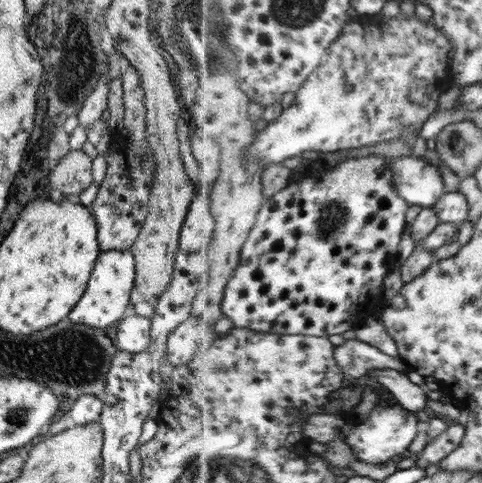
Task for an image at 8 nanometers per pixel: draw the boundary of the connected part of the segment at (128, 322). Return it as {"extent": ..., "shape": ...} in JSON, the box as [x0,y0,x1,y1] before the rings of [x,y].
{"extent":[116,312,150,352],"shape":[[[129,312],[116,323],[117,351],[143,352],[150,343],[150,321]]]}

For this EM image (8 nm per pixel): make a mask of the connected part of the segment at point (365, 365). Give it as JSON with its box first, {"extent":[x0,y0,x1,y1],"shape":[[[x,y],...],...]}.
{"extent":[335,339,411,380],"shape":[[[351,339],[336,346],[335,356],[346,373],[346,380],[357,380],[374,368],[397,369],[408,372],[411,367],[401,357],[385,354],[367,342]]]}

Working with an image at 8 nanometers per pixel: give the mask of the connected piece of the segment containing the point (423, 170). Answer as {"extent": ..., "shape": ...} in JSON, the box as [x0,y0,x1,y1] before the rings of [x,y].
{"extent":[389,155,446,207],"shape":[[[412,155],[389,158],[395,187],[411,205],[431,207],[446,193],[437,165]]]}

